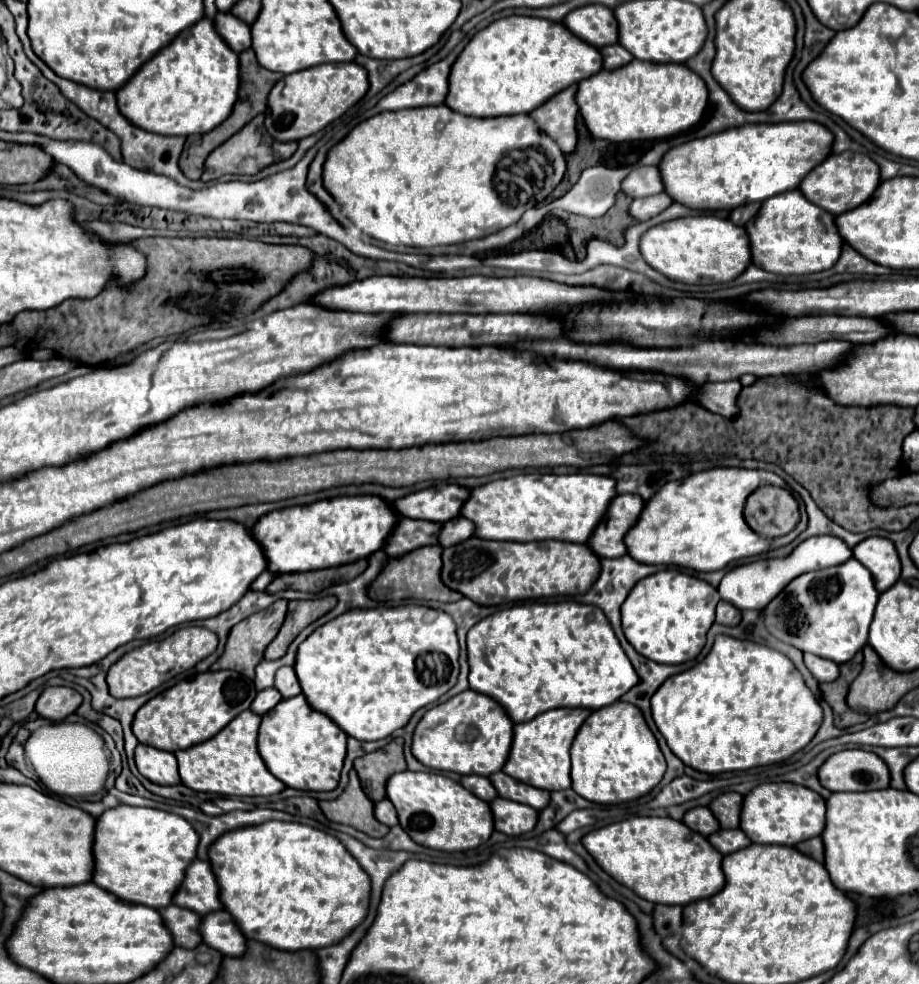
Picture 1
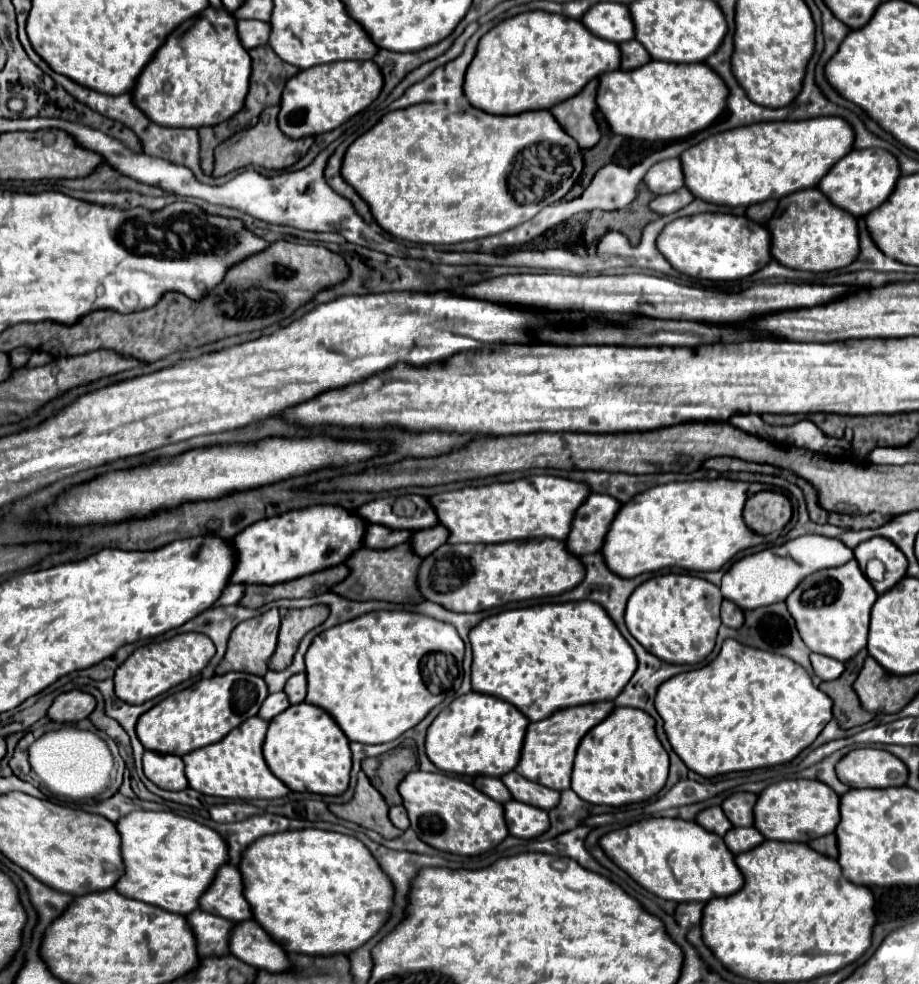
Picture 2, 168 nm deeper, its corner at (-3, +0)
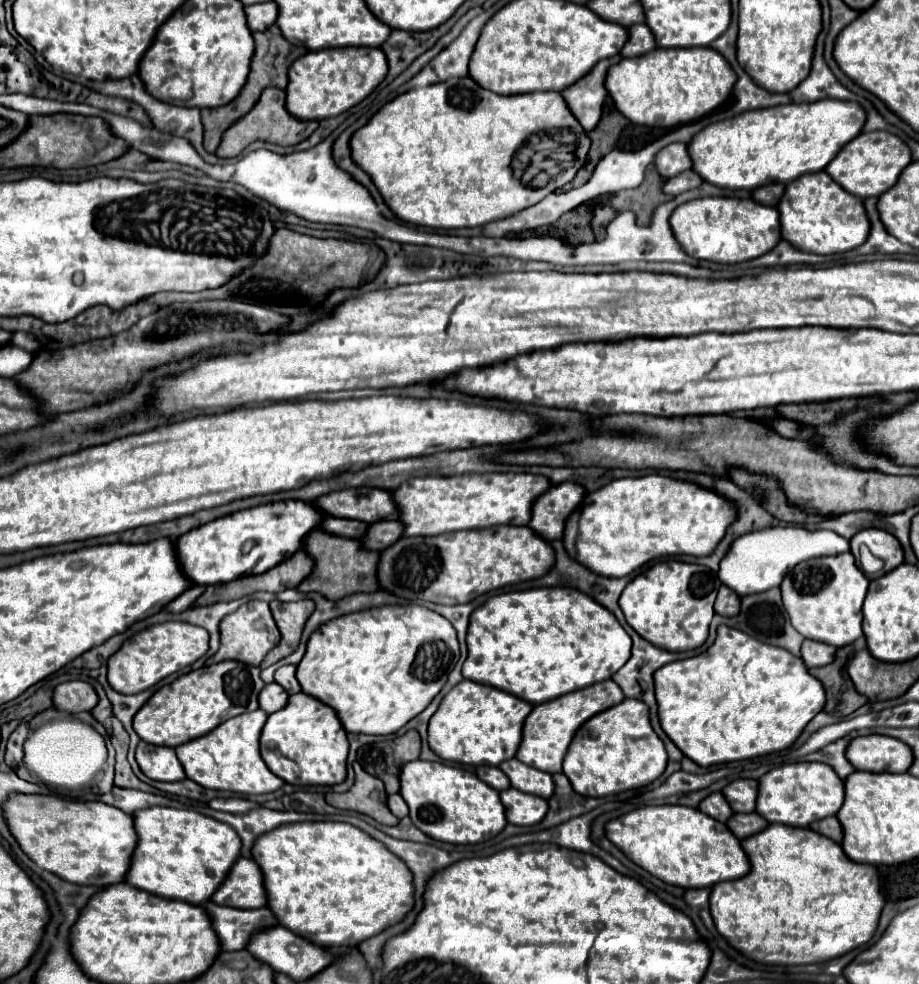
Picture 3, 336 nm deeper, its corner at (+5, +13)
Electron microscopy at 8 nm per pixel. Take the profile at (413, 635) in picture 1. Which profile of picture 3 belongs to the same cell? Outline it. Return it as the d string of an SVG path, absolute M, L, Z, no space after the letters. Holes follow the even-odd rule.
M416 604L378 606L332 618L312 632L296 678L304 694L336 710L348 732L392 734L432 702L458 658L456 630L444 616Z

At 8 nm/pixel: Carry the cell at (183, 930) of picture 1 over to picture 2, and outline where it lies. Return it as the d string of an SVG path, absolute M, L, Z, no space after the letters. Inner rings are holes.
M196 909L188 915L188 923L194 929L200 957L218 957L218 955L230 953L228 941L230 941L232 929L236 927L234 921Z

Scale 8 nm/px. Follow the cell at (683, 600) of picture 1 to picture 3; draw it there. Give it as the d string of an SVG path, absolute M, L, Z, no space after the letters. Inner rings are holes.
M668 560L668 562L656 562L650 568L646 568L644 572L640 572L632 582L628 582L628 586L624 588L624 592L620 594L620 608L626 616L626 622L650 644L662 648L662 650L670 650L670 652L686 652L686 650L694 650L698 646L702 646L708 638L708 626L712 622L714 616L714 600L716 600L716 592L722 586L722 582L718 580L716 572L712 572L706 566L700 564L686 564L686 562L678 562L678 560Z

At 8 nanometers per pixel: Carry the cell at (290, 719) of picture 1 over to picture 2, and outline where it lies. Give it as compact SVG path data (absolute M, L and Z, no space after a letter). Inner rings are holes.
M310 703L290 705L272 719L264 741L264 759L270 771L292 791L342 795L350 783L352 753L348 737L324 709Z

